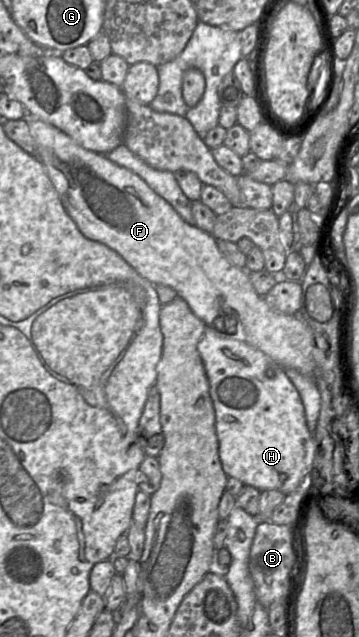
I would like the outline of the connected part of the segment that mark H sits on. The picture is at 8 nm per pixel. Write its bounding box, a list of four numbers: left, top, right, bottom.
[198,326,315,495]

